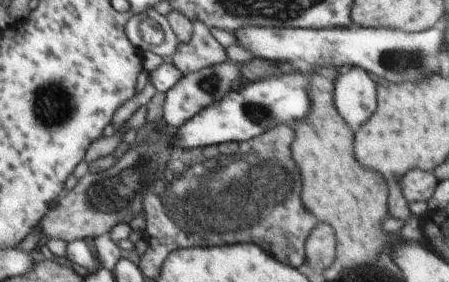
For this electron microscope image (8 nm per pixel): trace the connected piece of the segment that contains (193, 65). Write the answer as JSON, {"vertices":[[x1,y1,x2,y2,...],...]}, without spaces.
{"vertices":[[200,20,193,22,191,40,178,43,172,58,172,64,182,72,183,76,229,60,224,46,215,40,210,28]]}

